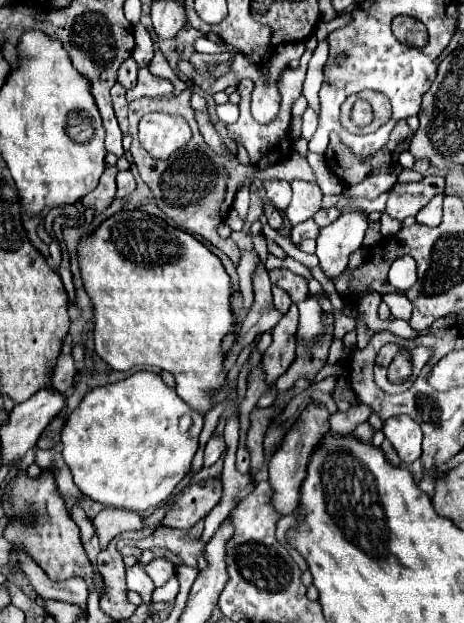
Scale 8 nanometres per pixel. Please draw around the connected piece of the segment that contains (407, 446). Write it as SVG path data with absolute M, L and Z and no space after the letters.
M399 415L385 421L383 433L403 463L413 463L421 457L421 427L411 417Z

